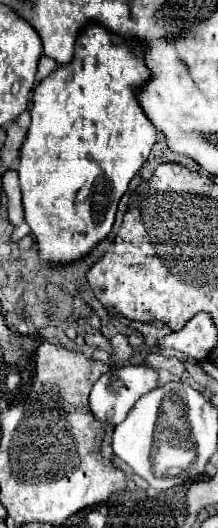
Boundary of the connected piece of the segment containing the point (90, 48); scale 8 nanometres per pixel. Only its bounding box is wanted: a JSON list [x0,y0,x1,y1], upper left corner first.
[17,24,157,268]

